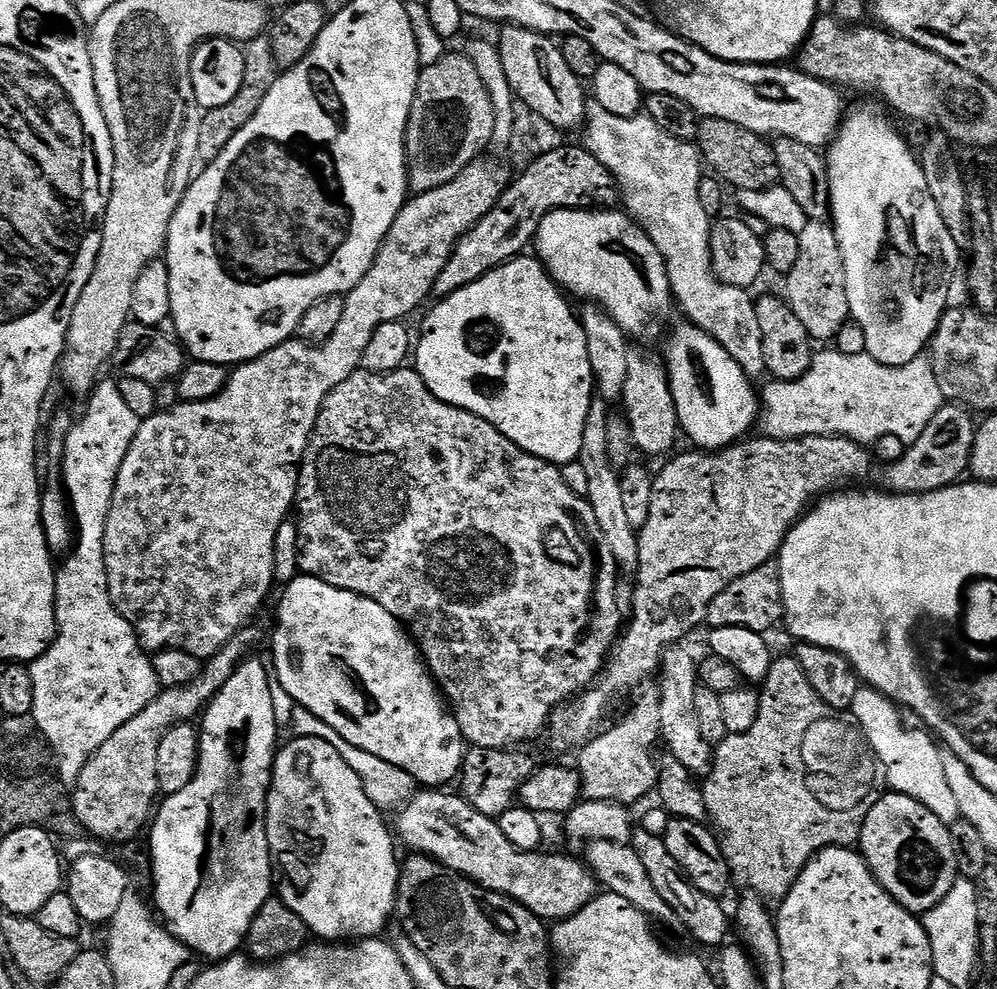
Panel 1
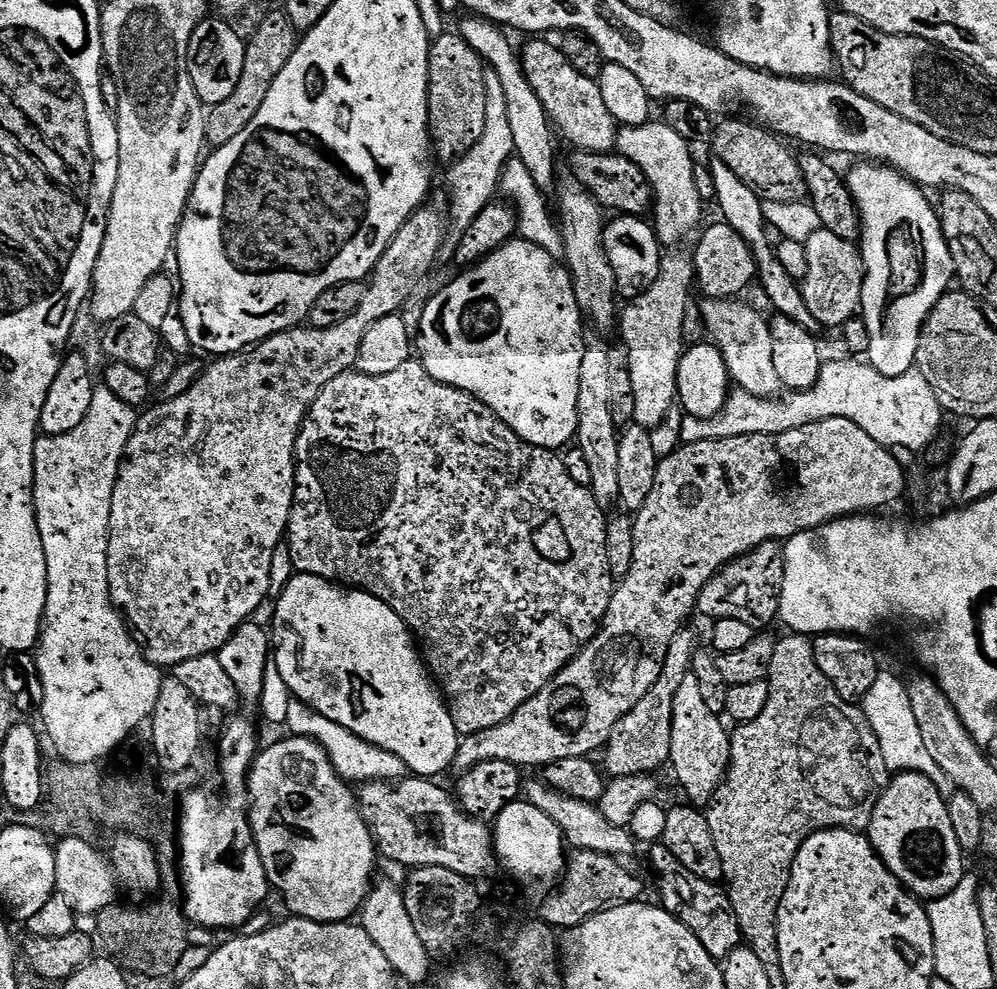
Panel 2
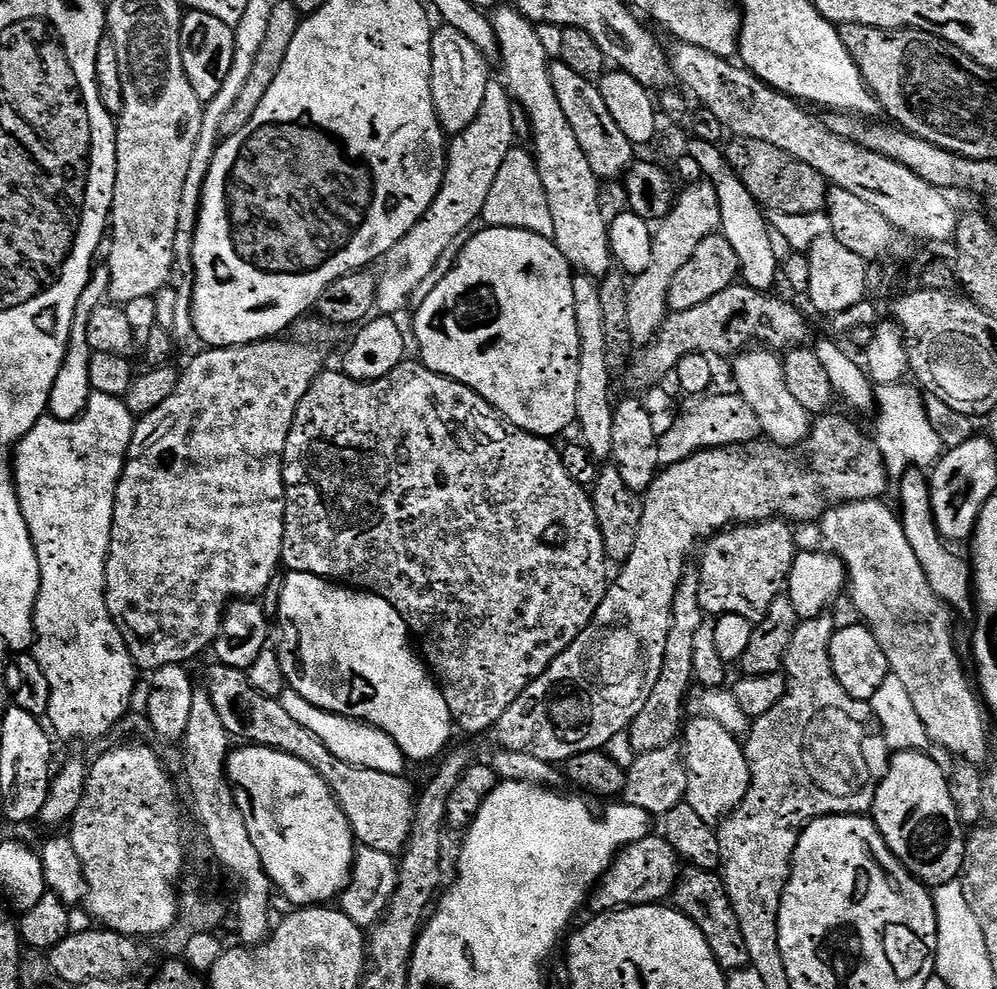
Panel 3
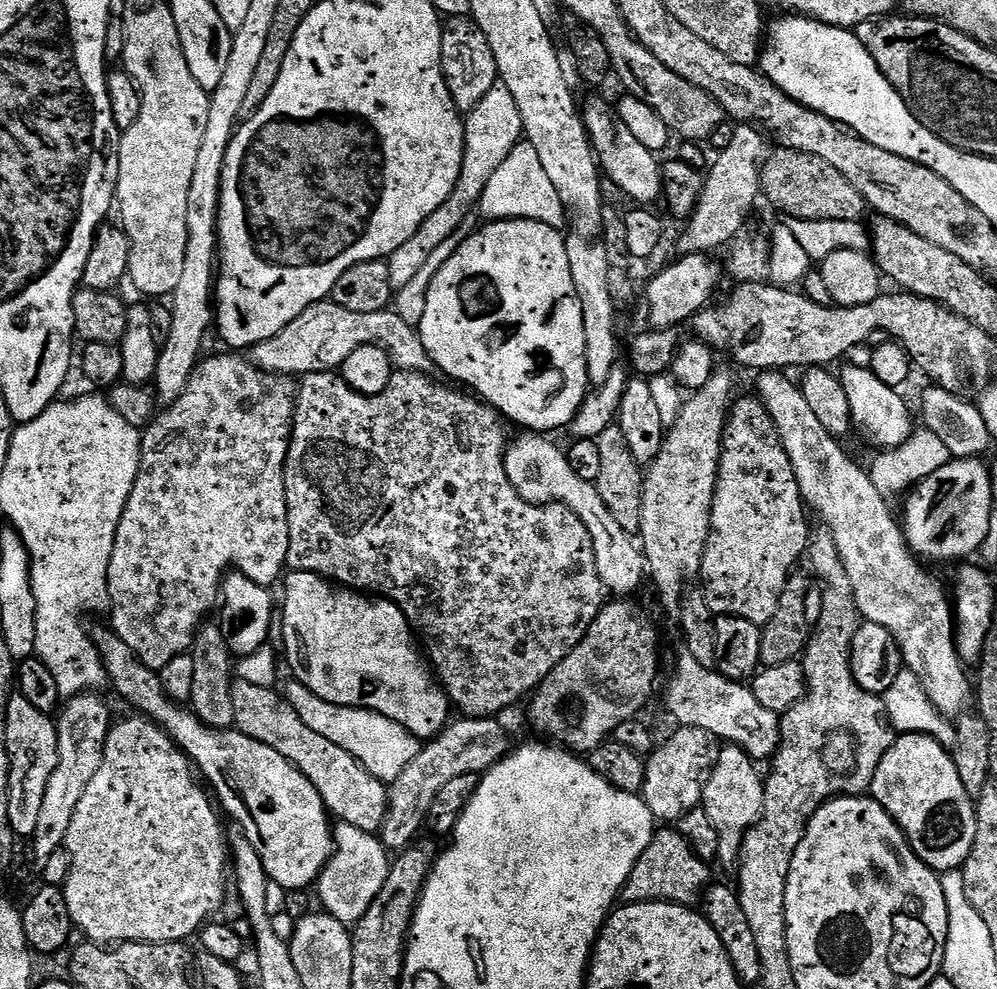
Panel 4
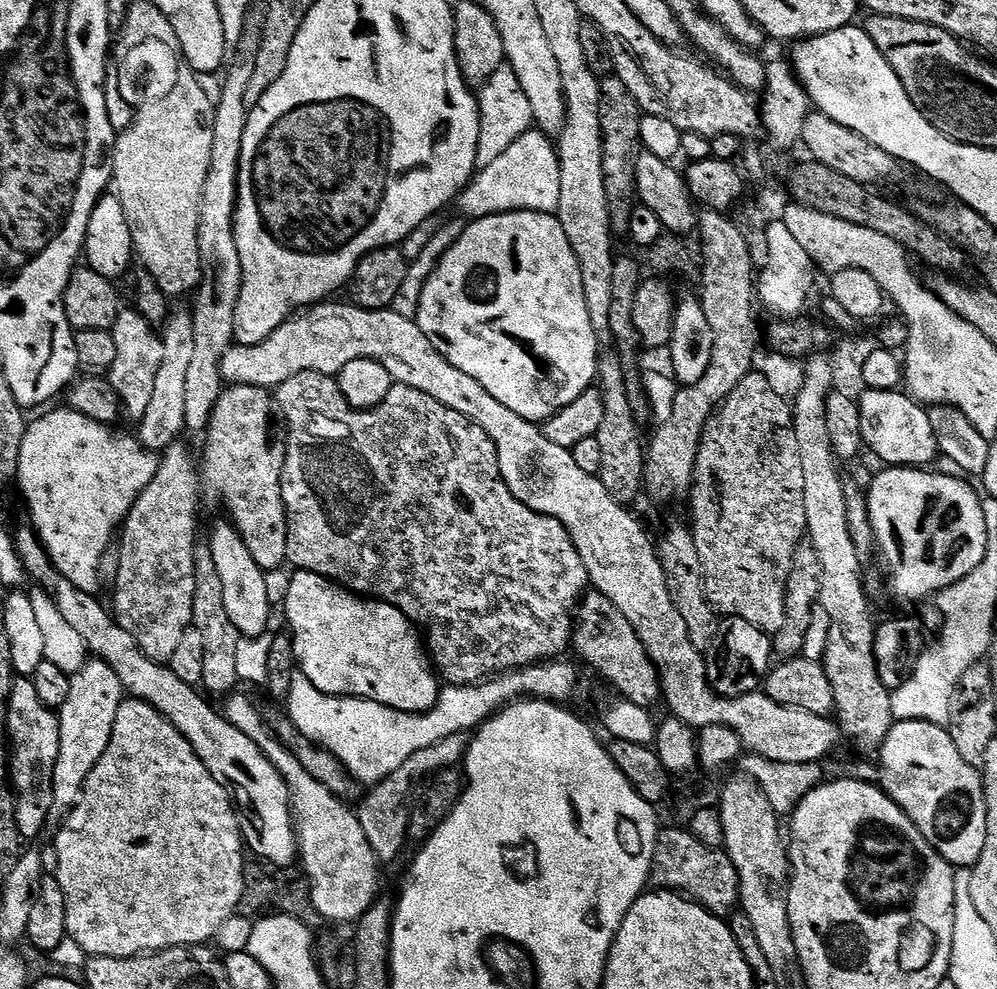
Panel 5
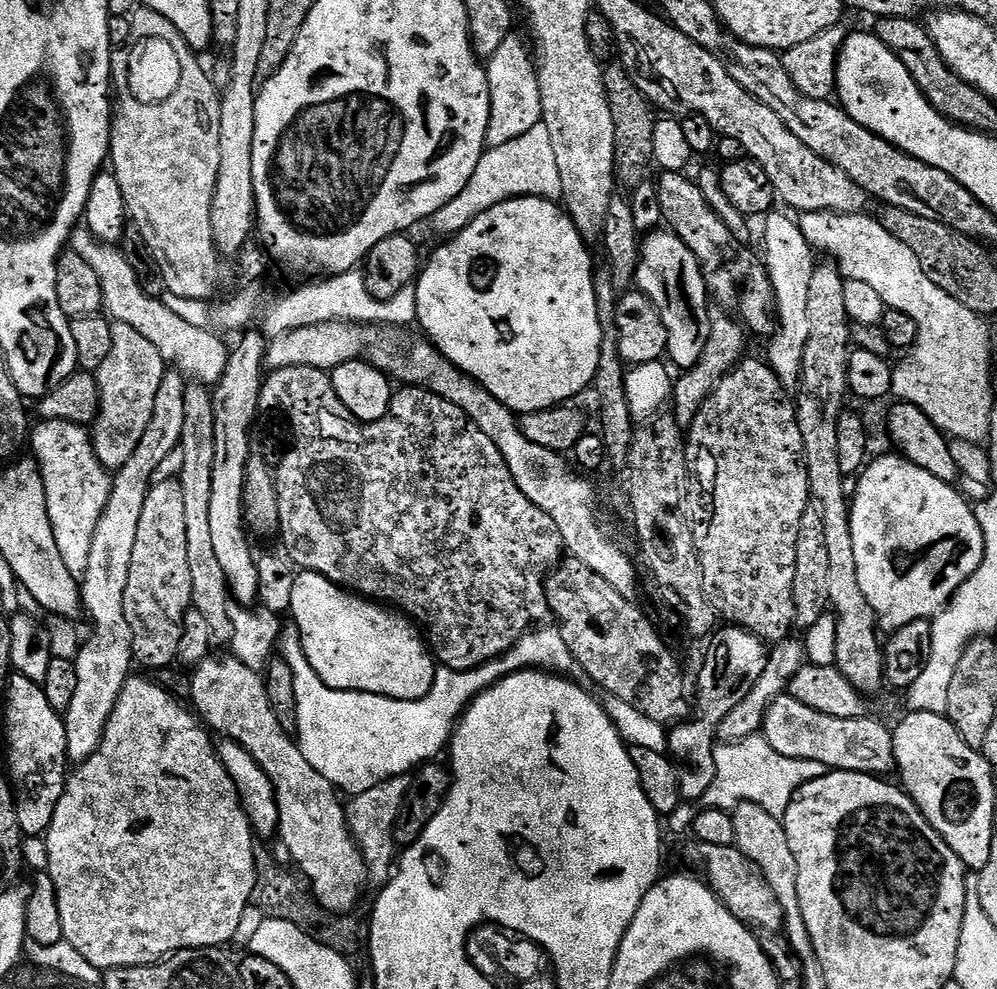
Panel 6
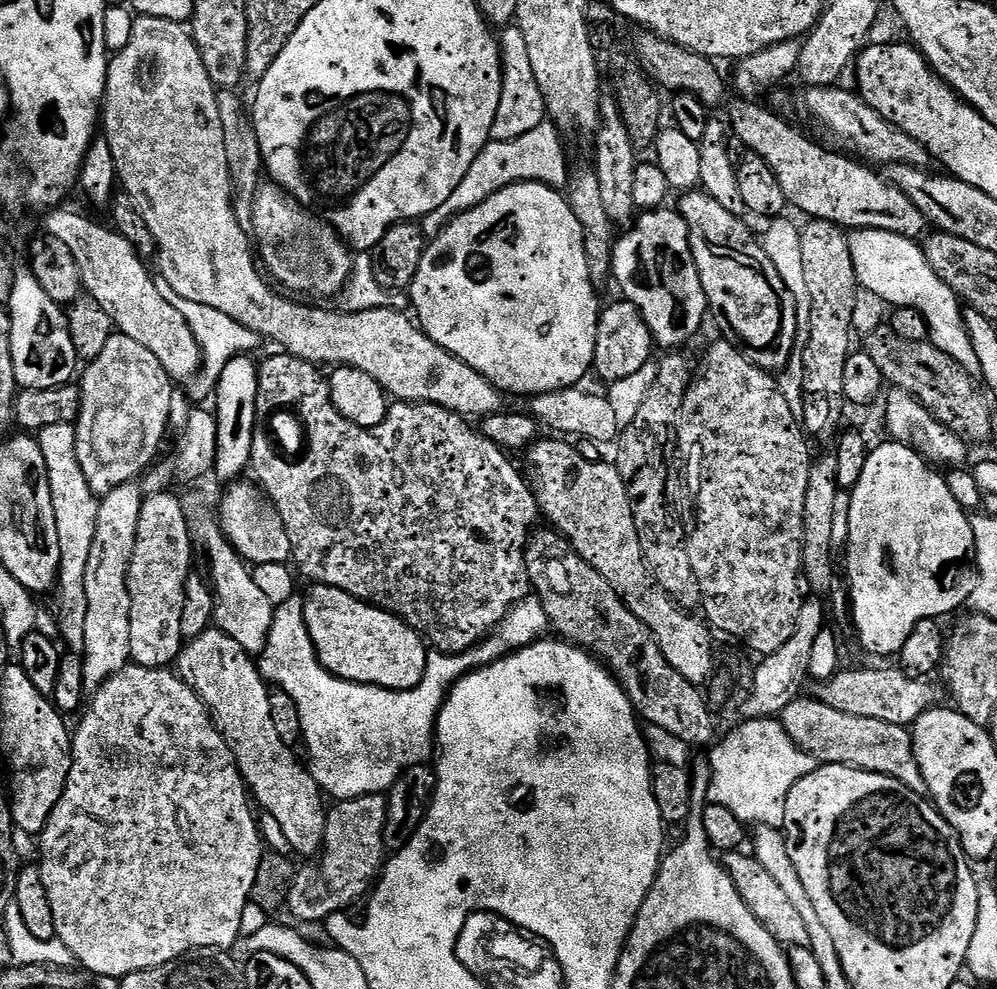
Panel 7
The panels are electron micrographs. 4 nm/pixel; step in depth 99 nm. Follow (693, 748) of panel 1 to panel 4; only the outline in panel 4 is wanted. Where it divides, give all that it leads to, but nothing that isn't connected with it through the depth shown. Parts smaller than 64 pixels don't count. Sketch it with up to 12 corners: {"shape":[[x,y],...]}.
{"shape":[[725,743],[702,807],[719,863],[739,861],[764,812],[757,761]]}

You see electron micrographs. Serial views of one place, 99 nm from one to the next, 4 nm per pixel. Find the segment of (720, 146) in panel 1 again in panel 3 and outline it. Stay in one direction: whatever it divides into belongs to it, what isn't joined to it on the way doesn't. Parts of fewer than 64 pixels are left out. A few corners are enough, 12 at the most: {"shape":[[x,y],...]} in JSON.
{"shape":[[733,139],[726,155],[769,213],[825,211],[830,185],[770,142]]}

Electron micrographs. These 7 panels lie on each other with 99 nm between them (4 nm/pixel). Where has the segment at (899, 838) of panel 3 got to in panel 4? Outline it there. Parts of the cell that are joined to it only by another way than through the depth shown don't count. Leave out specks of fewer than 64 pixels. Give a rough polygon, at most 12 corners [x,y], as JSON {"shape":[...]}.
{"shape":[[897,735],[870,795],[938,874],[963,869],[976,806],[951,751]]}

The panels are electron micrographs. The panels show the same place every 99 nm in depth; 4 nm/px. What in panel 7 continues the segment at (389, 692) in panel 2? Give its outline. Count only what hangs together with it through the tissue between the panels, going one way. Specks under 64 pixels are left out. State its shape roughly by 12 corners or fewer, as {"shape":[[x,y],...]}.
{"shape":[[313,583],[306,626],[322,667],[399,692],[429,649],[385,608]]}

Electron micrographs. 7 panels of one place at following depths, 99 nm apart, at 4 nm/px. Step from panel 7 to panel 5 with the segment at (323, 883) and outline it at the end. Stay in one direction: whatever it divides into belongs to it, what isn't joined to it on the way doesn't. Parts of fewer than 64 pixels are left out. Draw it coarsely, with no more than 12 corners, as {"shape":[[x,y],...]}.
{"shape":[[468,732],[410,754],[367,789],[358,807],[380,862],[409,839],[414,793],[435,772],[456,768]]}

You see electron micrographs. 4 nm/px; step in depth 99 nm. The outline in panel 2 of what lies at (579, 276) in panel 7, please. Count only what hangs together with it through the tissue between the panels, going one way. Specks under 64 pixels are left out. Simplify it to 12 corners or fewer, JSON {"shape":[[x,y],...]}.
{"shape":[[513,238],[429,298],[438,382],[553,450],[578,430],[567,267]]}

